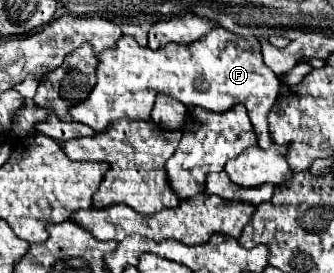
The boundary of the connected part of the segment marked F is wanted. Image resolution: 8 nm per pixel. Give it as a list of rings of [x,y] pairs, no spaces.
[[[214,27],[210,33],[206,33],[204,37],[200,37],[198,41],[194,41],[190,45],[168,43],[166,47],[152,51],[148,47],[142,49],[130,35],[122,35],[122,39],[118,39],[114,49],[102,51],[102,55],[98,55],[98,83],[94,85],[92,93],[82,103],[70,107],[68,113],[70,113],[72,121],[84,123],[84,125],[92,127],[94,131],[102,131],[116,119],[150,119],[150,111],[154,107],[154,99],[158,93],[166,93],[184,105],[198,105],[198,107],[204,107],[214,113],[222,113],[234,105],[244,105],[248,111],[252,129],[258,137],[258,147],[266,149],[272,143],[266,117],[268,117],[270,107],[276,101],[280,81],[264,65],[262,53],[260,53],[260,47],[256,41],[250,41],[250,43],[246,43],[246,49],[240,49],[236,45],[236,39],[242,39],[242,37],[234,35],[230,31],[224,31],[222,27]]]

